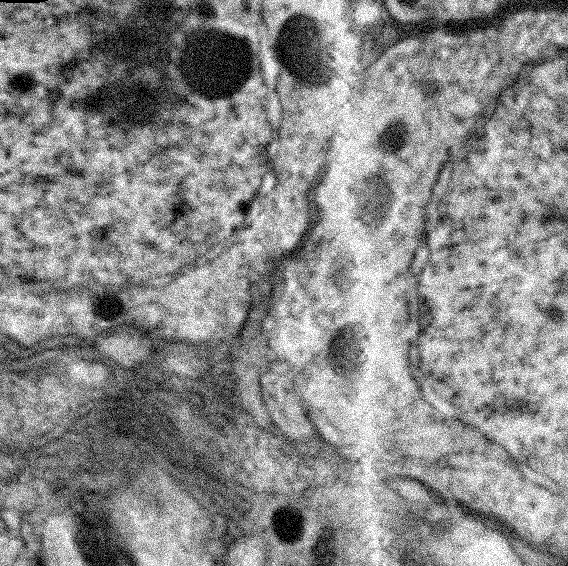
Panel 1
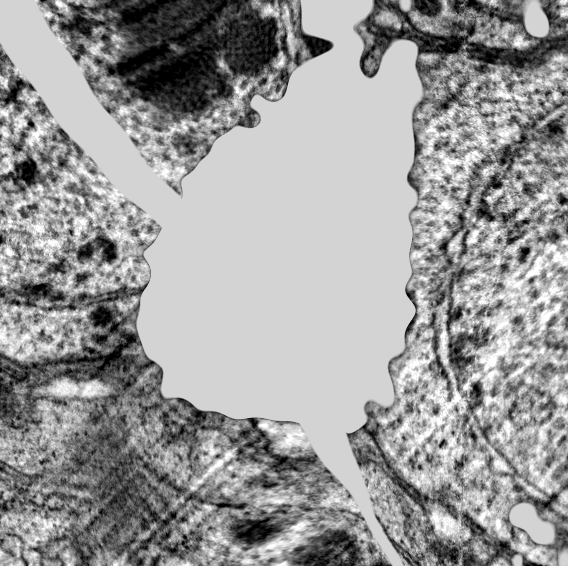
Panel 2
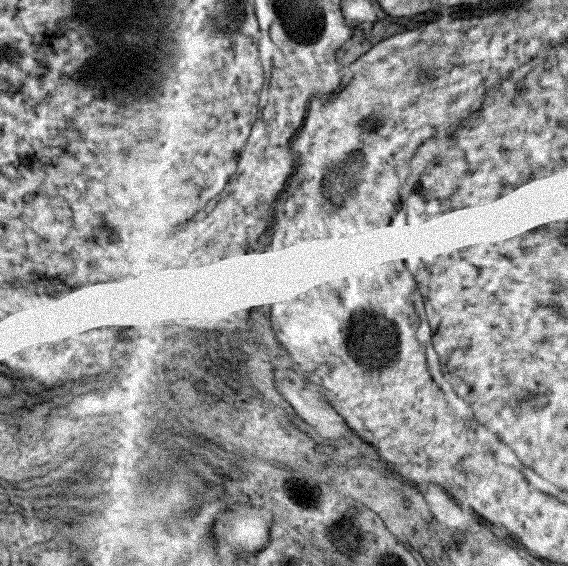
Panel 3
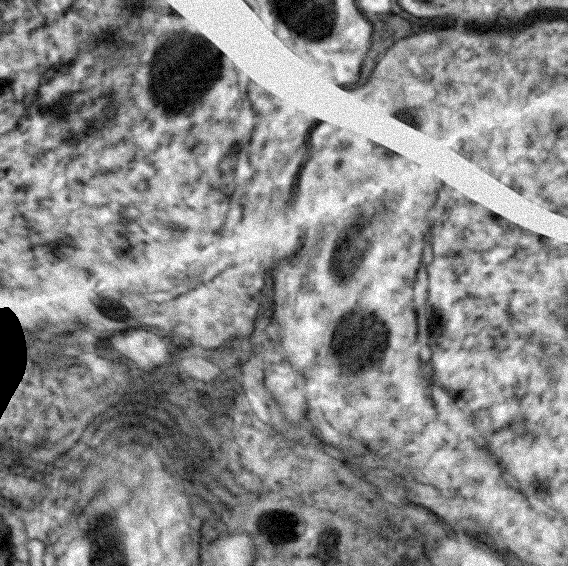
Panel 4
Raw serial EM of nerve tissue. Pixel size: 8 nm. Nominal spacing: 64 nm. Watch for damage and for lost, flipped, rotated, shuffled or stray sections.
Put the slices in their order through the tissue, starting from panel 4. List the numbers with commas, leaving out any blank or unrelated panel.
4, 1, 3, 2

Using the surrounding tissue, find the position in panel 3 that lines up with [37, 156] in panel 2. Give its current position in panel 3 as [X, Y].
[39, 145]

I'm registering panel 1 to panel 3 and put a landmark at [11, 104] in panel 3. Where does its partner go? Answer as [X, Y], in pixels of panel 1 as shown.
[19, 127]

